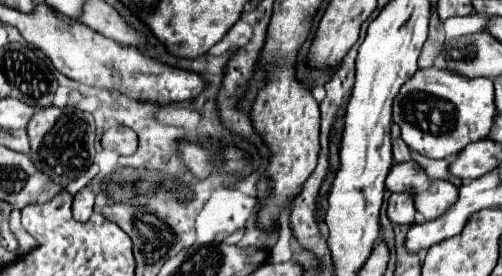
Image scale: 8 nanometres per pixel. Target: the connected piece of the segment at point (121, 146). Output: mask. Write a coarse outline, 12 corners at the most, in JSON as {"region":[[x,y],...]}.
{"region":[[111,127],[101,137],[103,149],[119,155],[137,151],[137,133]]}

